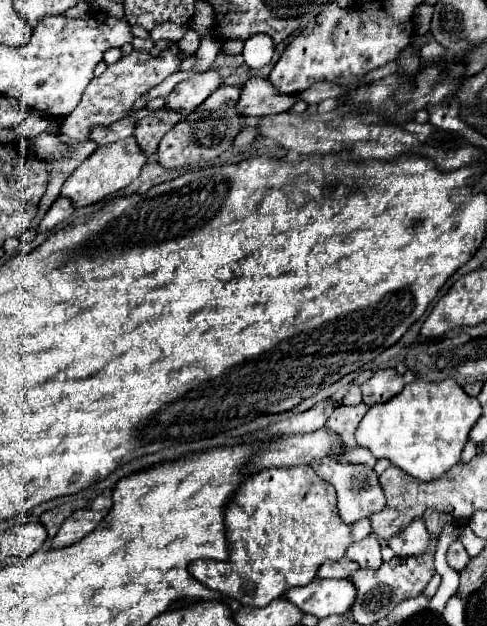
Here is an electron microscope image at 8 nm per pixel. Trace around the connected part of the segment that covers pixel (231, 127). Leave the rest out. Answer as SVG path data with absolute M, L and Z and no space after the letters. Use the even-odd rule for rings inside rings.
M226 107L226 109L218 109L216 113L202 113L200 109L194 109L190 113L182 115L182 121L178 125L174 125L160 141L160 147L156 151L158 163L162 167L184 167L190 163L196 163L200 159L214 159L218 155L222 155L224 151L228 151L236 139L236 135L244 129L242 121L240 121L240 113L234 107Z

